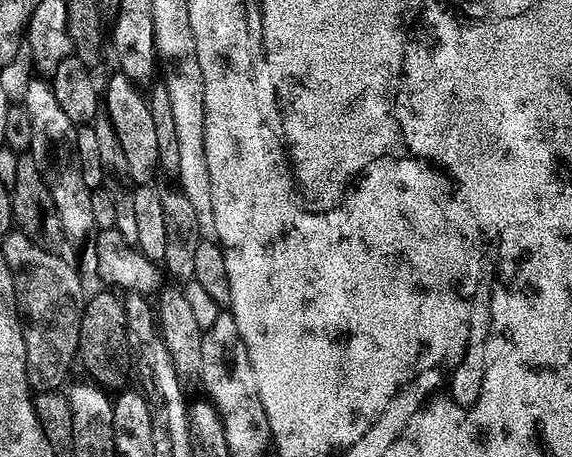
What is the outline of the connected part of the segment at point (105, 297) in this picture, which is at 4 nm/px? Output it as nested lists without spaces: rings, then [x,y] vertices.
[[[103,288],[100,294],[95,294],[92,298],[90,295],[83,303],[78,361],[80,363],[83,361],[83,366],[87,369],[86,377],[90,381],[108,391],[115,392],[128,385],[127,377],[131,374],[131,356],[133,358],[133,345],[127,338],[123,298],[118,293]]]

